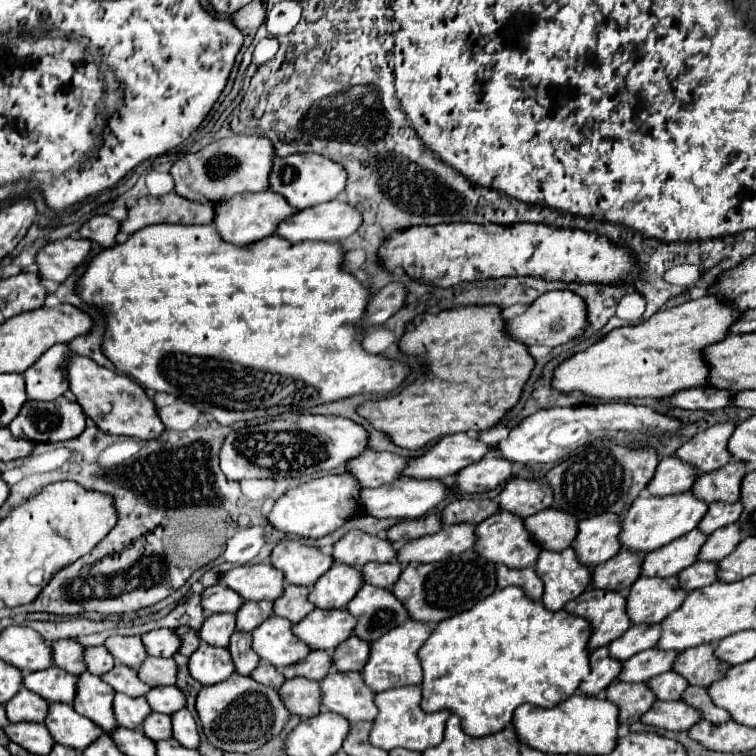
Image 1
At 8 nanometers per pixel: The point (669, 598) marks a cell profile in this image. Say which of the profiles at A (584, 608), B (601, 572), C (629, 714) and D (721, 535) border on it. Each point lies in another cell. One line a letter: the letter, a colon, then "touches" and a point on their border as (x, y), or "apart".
A: touches (627, 610)
B: touches (633, 582)
C: apart
D: apart

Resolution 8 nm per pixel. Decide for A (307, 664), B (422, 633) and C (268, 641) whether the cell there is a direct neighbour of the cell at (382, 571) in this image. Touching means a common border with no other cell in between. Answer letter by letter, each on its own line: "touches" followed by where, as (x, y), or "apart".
A: apart
B: apart
C: apart

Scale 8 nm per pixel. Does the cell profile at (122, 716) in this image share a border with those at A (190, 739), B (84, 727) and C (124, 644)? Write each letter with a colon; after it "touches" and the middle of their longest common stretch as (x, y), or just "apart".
A: apart
B: apart
C: apart

